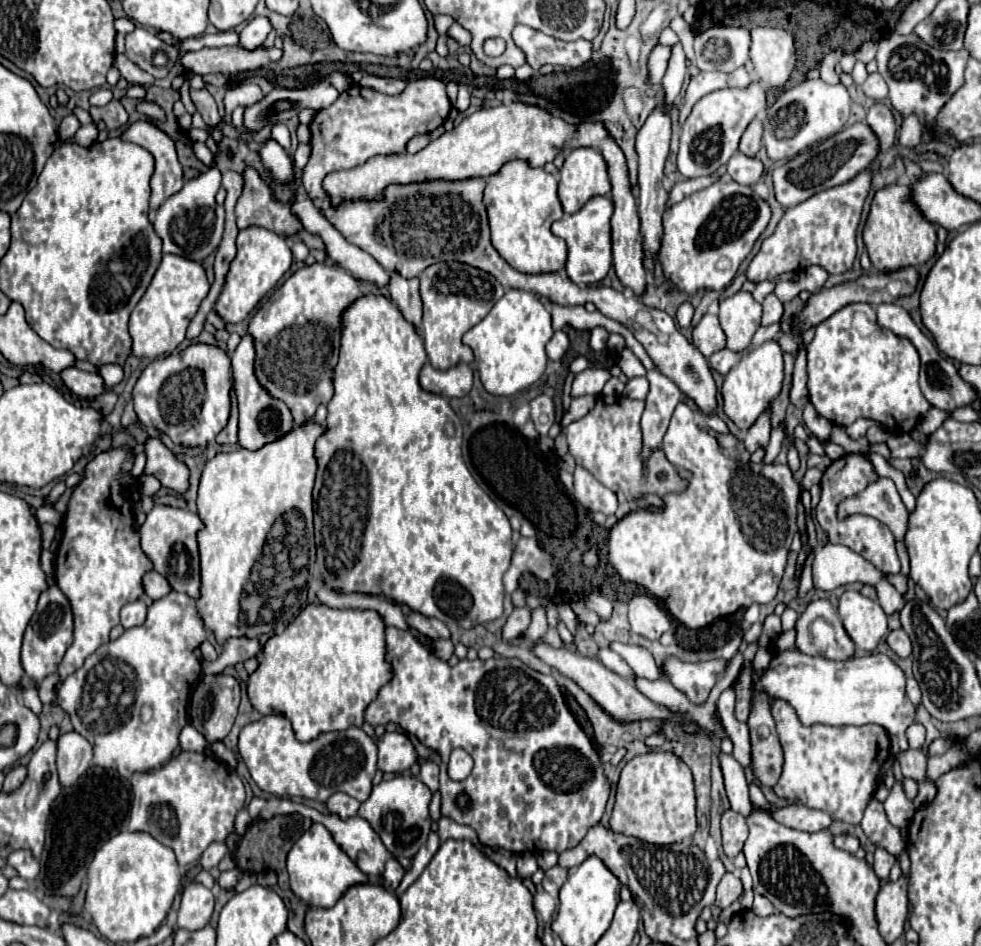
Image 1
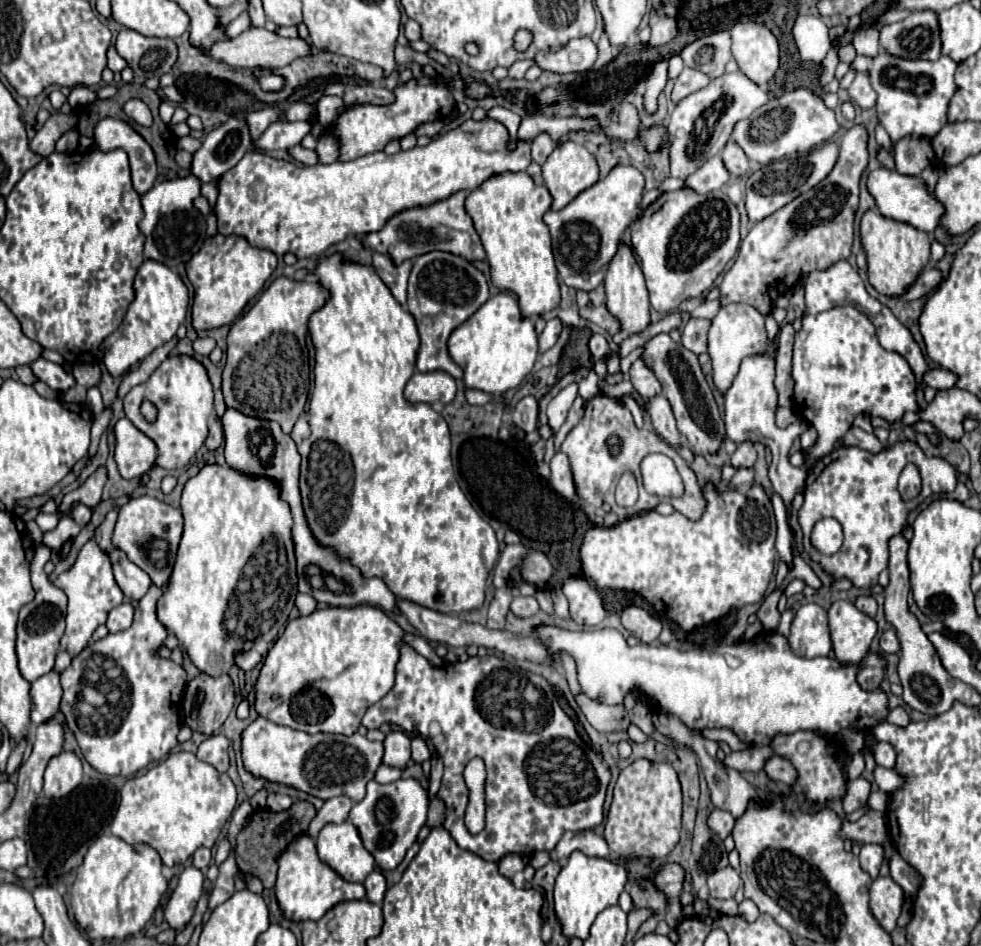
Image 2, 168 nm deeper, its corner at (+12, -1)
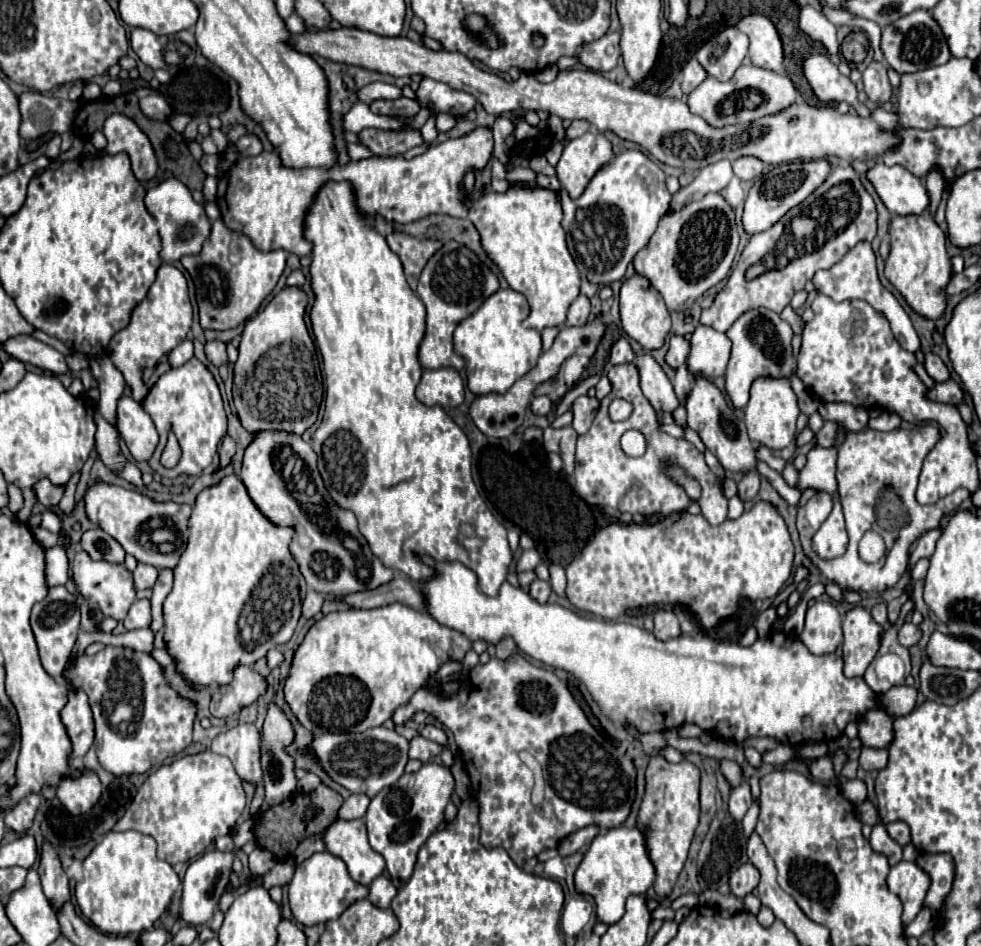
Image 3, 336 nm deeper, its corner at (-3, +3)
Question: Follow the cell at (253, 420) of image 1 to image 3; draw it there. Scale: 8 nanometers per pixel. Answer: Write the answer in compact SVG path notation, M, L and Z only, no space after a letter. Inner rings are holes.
M258 432L254 442L246 448L240 478L256 504L256 508L276 526L292 526L296 534L290 552L300 566L306 584L320 594L350 594L360 590L374 590L394 578L394 570L386 568L368 548L368 542L358 530L356 516L340 508L322 482L316 468L316 452L308 442L288 432ZM288 450L288 462L278 462L274 456ZM342 538L354 538L360 552L354 554L344 548Z

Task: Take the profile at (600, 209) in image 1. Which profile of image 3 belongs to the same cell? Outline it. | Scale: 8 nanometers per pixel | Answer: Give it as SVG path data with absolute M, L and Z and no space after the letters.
M624 150L594 174L580 198L572 200L564 196L562 226L580 274L594 284L610 284L624 278L626 266L648 244L660 216L668 212L672 196L664 180L666 174L662 168L646 154L640 150Z

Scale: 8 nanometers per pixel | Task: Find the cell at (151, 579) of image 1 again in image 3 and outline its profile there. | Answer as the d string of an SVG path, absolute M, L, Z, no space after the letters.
M138 564L136 570L134 570L134 586L138 590L152 588L156 578L158 578L158 570L154 566L150 566L150 564Z

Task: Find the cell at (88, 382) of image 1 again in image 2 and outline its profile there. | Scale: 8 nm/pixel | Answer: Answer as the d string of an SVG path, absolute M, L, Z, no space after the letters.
M45 358L35 360L35 362L31 364L31 370L33 370L33 374L35 374L39 380L43 380L43 382L45 382L49 388L53 388L53 390L67 392L69 388L75 386L75 378L73 378L71 372L63 370L63 366L53 364L53 362L45 360Z

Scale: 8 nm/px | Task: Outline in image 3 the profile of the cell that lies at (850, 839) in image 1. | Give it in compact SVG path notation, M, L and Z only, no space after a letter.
M896 820L896 822L886 824L886 830L888 830L890 838L894 838L900 846L906 846L906 844L912 842L912 838L910 838L910 828L908 828L908 824L904 824L902 820Z

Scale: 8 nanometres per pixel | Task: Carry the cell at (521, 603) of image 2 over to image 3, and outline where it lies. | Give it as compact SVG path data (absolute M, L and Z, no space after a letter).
M534 580L534 582L530 584L530 596L532 596L534 600L538 600L540 604L546 604L550 594L552 594L550 582L544 582L544 580Z

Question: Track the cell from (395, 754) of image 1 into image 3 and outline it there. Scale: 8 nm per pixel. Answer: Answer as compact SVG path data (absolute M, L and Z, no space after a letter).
M416 736L416 738L410 742L410 752L408 752L408 754L410 754L410 758L428 762L430 758L440 756L444 748L446 748L446 746L442 746L442 744L436 744L436 742L432 742L432 740L426 740L426 738L422 738L422 736Z

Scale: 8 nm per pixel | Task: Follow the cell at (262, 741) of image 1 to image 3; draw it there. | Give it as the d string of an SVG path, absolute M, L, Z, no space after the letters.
M370 728L362 734L322 734L312 742L312 752L320 760L322 768L350 792L362 792L376 796L386 786L392 786L402 774L408 762L408 740L386 728Z

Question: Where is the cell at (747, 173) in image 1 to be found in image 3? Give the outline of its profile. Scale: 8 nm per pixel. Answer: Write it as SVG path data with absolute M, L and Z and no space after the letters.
M720 160L716 164L704 166L702 170L696 172L694 180L686 188L680 188L672 196L668 212L672 212L672 208L684 208L684 204L690 204L692 200L700 200L708 192L720 192L722 188L728 186L732 178L734 178L734 172L732 172L730 160Z

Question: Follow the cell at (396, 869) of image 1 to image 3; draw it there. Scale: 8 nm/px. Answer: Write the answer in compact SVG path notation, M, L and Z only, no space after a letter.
M384 874L378 876L368 888L370 888L370 892L368 892L366 898L378 908L388 908L392 898L396 896L396 888L394 888L392 880L388 876L384 876Z

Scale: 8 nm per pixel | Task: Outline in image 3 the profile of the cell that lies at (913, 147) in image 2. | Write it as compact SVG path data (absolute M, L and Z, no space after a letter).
M932 170L928 176L926 176L926 190L928 190L928 196L930 196L930 208L928 208L928 212L934 216L936 214L936 210L938 210L938 206L940 206L940 200L942 200L942 190L944 190L944 180L942 180L942 176L936 172L936 170Z

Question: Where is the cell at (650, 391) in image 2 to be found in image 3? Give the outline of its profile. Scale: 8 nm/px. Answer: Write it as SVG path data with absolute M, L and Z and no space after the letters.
M670 336L670 348L668 348L668 354L666 354L666 362L672 366L672 368L680 368L686 358L688 358L688 350L690 350L690 344L684 336Z

